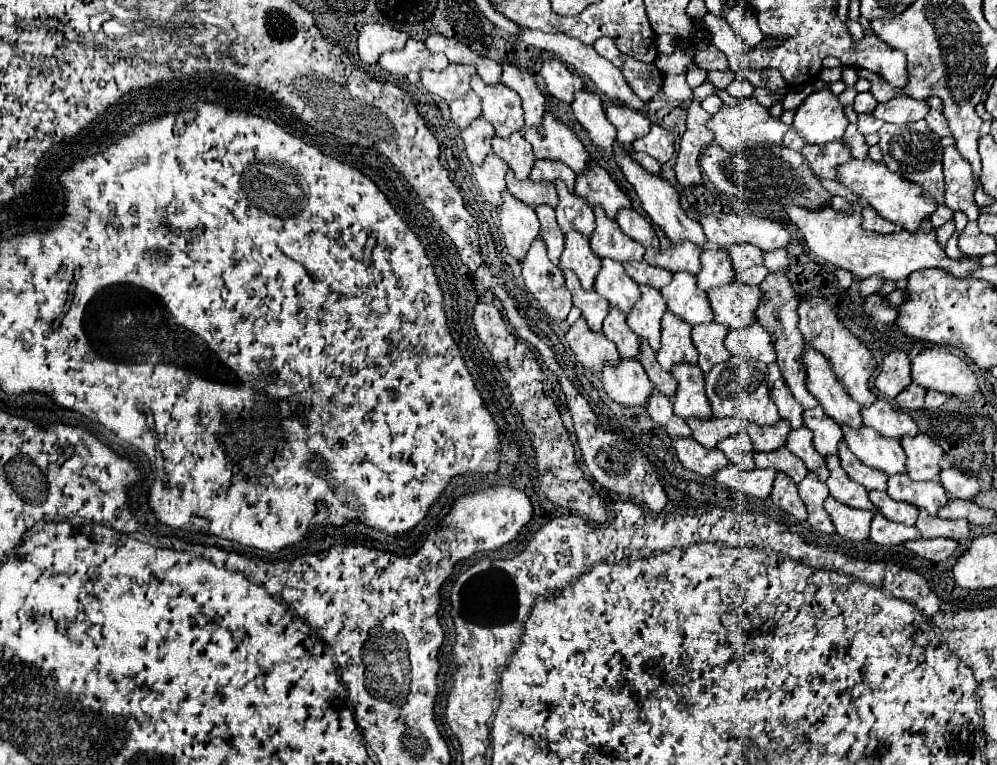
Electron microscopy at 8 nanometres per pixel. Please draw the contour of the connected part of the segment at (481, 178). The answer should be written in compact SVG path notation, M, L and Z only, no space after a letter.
M489 155L487 161L481 167L473 167L475 179L479 183L479 189L483 191L485 199L493 205L501 205L501 193L505 191L505 173L507 173L507 163L499 159L497 155Z

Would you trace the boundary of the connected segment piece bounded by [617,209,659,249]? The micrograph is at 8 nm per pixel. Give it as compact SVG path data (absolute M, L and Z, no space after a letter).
M633 209L619 211L617 223L625 235L629 235L633 241L643 245L645 249L647 247L659 247L659 239L655 235L653 225L645 217L641 217L637 211L633 211Z

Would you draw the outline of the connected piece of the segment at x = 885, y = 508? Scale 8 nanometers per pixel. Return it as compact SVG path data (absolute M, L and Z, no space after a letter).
M869 491L871 501L875 503L875 507L891 521L899 521L903 525L915 525L915 517L919 515L919 509L915 505L907 505L903 501L895 501L891 499L887 493L881 491Z

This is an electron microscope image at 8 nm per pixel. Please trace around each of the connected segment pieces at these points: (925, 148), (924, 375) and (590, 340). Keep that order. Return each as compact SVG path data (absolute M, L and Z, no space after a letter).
M915 121L911 125L885 123L879 129L879 147L881 147L881 153L883 153L883 163L889 167L889 171L899 173L899 175L907 175L905 179L911 181L911 183L917 183L923 189L925 197L931 197L931 199L937 201L937 209L929 217L931 225L937 229L945 221L949 221L953 217L953 211L943 205L943 191L945 191L943 171L941 171L943 147L939 143L939 137L933 131L927 129L925 121Z
M941 347L927 349L913 357L911 379L913 383L923 385L927 391L939 391L957 397L963 403L973 401L981 393L967 363Z
M583 317L567 331L567 343L577 361L593 373L603 371L605 365L617 365L621 361L615 345L607 341L603 333L593 333Z

